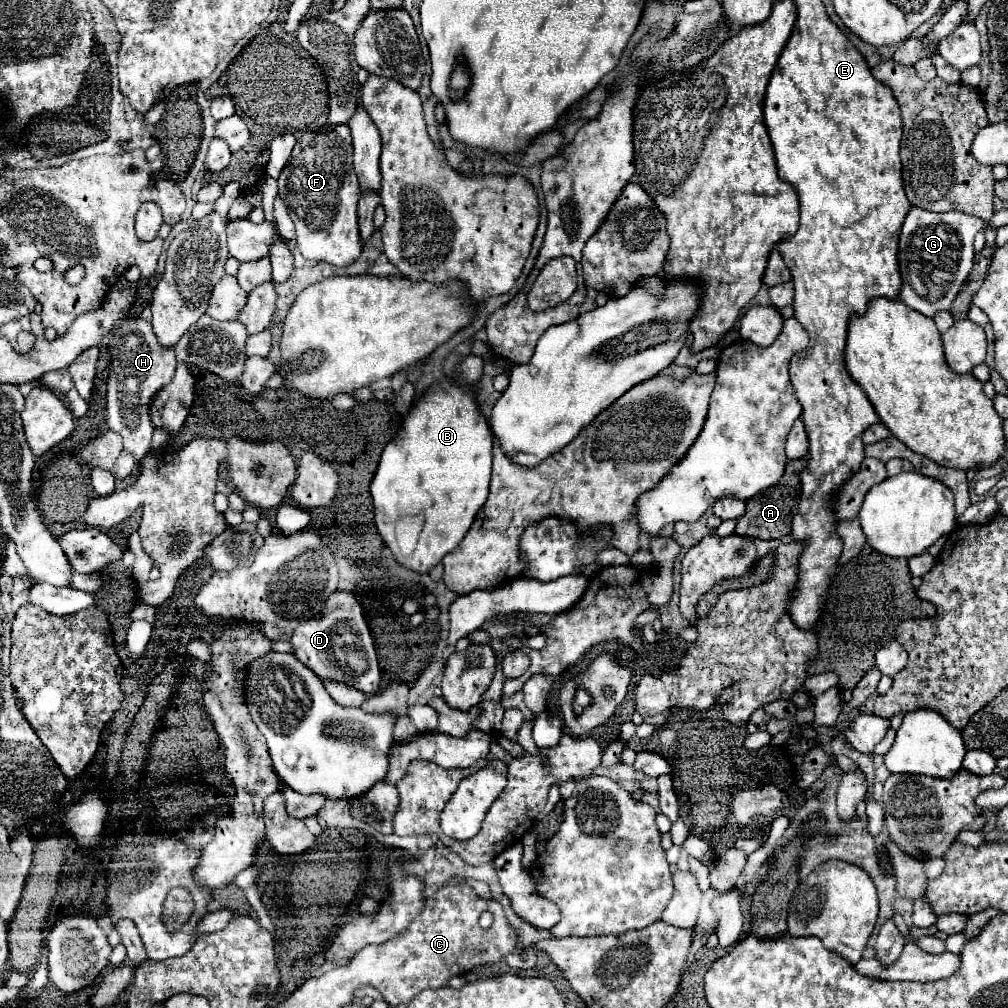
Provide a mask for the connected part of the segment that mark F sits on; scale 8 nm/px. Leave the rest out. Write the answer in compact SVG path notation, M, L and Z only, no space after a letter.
M325 125L319 131L303 133L277 179L277 187L295 223L297 247L305 259L343 267L361 255L363 241L357 227L357 201L361 191L353 171L353 147L347 125Z

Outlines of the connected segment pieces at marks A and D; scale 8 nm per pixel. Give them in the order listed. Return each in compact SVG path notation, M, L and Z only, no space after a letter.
M779 483L759 495L755 499L747 501L747 511L743 517L737 519L735 533L757 537L757 539L779 539L783 535L791 533L791 519L797 511L797 505L801 501L801 483Z
M335 591L325 599L323 609L313 617L303 621L291 637L295 657L307 665L319 679L339 681L355 687L365 695L373 695L379 689L381 673L373 637L363 613L359 599L351 591Z

